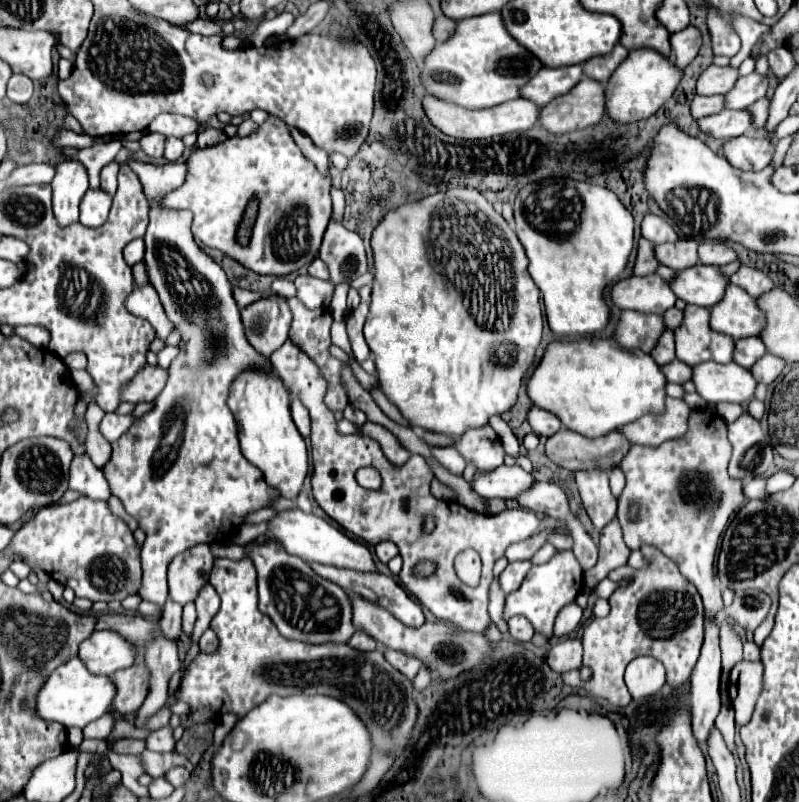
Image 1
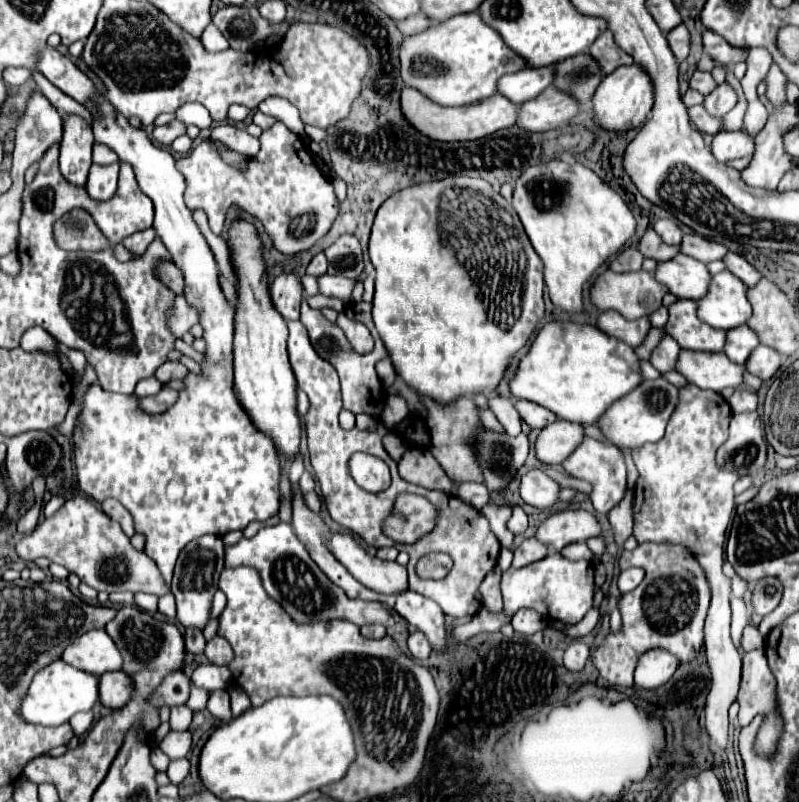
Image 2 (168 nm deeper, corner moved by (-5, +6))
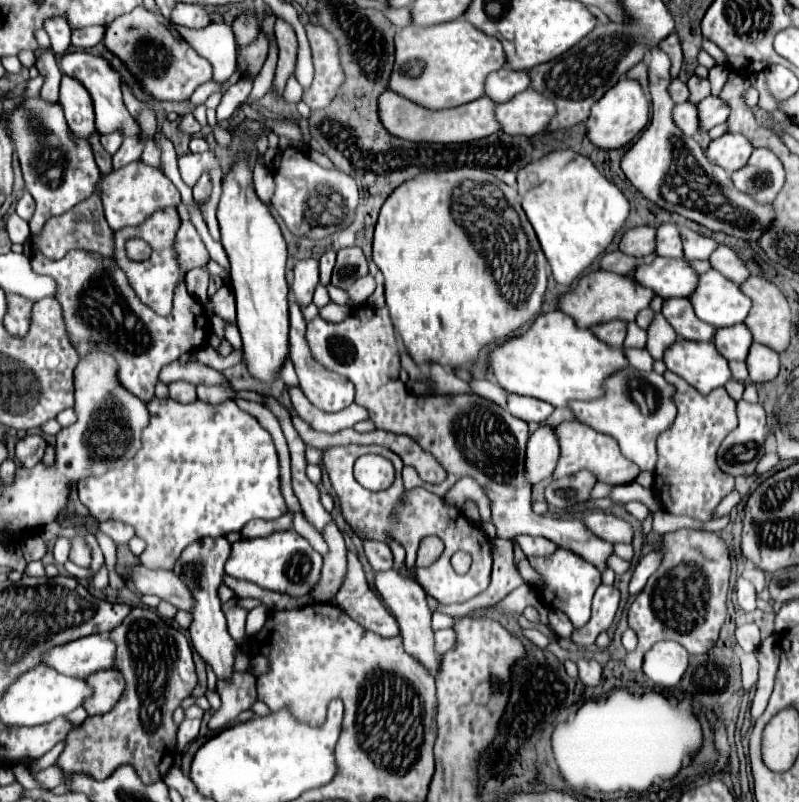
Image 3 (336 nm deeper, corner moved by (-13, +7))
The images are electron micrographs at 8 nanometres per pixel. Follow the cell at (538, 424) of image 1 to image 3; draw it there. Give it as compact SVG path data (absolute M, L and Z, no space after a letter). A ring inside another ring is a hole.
M510 395L508 397L508 411L526 423L544 423L554 413L554 407L550 403L534 399L534 397Z

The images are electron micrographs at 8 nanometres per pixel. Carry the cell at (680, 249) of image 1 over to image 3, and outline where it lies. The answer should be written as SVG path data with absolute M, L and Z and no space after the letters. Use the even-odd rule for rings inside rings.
M654 227L630 229L620 243L620 251L624 251L626 255L634 255L638 259L656 253L656 229Z

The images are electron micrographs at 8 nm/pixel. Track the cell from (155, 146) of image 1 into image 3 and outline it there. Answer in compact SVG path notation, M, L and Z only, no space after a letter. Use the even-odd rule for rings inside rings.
M188 113L188 115L184 115L184 119L180 121L178 129L180 129L184 135L196 135L196 133L200 131L200 125L198 125L198 121L192 117L192 113Z

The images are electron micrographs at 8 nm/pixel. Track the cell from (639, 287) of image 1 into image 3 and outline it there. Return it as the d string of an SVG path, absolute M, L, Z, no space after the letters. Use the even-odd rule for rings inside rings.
M596 271L596 273L588 273L580 279L578 287L564 295L560 301L560 309L570 315L574 321L578 321L578 325L582 327L592 327L598 323L606 323L610 319L622 319L622 321L634 321L636 315L650 307L650 301L654 299L654 291L640 285L634 277L624 277L624 275L616 275L616 273L608 273L608 271Z

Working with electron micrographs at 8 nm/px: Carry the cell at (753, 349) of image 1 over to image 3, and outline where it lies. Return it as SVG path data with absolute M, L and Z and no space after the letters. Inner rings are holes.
M738 323L734 327L724 327L716 331L714 345L716 349L728 359L728 361L746 361L750 345L752 345L752 333L744 323Z

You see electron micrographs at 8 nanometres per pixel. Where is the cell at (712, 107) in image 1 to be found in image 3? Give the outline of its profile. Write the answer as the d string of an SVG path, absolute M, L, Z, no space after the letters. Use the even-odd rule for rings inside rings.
M674 79L674 81L672 81L672 85L670 85L670 95L672 95L672 99L674 99L676 103L684 103L684 101L690 99L690 93L688 93L686 83L682 83L680 79Z

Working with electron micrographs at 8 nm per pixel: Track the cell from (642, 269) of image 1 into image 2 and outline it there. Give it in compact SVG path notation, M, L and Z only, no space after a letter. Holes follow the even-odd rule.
M630 246L626 250L622 250L610 264L608 268L614 272L630 272L630 270L640 270L642 268L642 260L644 256L638 252L636 246Z

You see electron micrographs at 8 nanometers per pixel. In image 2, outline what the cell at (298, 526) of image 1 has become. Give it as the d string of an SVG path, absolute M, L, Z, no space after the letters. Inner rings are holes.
M332 530L328 546L336 554L336 558L348 568L348 572L366 588L386 596L402 594L408 590L408 576L404 566L370 556L350 534L340 534Z

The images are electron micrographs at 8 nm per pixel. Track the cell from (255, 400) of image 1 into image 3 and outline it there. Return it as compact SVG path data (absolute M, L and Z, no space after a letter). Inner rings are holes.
M240 157L232 171L224 177L222 197L218 205L218 223L222 245L230 259L230 285L238 307L238 329L244 343L244 363L254 379L270 383L280 377L280 371L288 359L290 345L286 243L268 207L254 193L252 173L244 157Z

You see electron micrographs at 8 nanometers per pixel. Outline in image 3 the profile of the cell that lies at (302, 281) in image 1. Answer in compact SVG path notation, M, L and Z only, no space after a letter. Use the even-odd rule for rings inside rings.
M366 275L366 277L360 277L358 281L354 281L354 285L350 285L348 297L350 297L350 301L352 301L354 305L362 305L362 303L374 293L374 289L376 289L374 277Z

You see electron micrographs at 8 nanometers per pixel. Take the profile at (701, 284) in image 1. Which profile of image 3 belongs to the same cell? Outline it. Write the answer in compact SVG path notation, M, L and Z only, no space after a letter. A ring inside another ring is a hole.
M656 257L650 265L638 265L634 277L664 299L690 297L698 285L698 273L684 257Z

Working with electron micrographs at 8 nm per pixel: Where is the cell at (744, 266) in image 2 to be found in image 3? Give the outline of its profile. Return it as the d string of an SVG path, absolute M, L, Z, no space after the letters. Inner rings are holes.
M720 245L712 257L710 257L712 269L720 271L724 277L732 279L734 283L742 283L750 277L750 269L746 267L746 263L736 255L736 251L732 251L726 245Z

